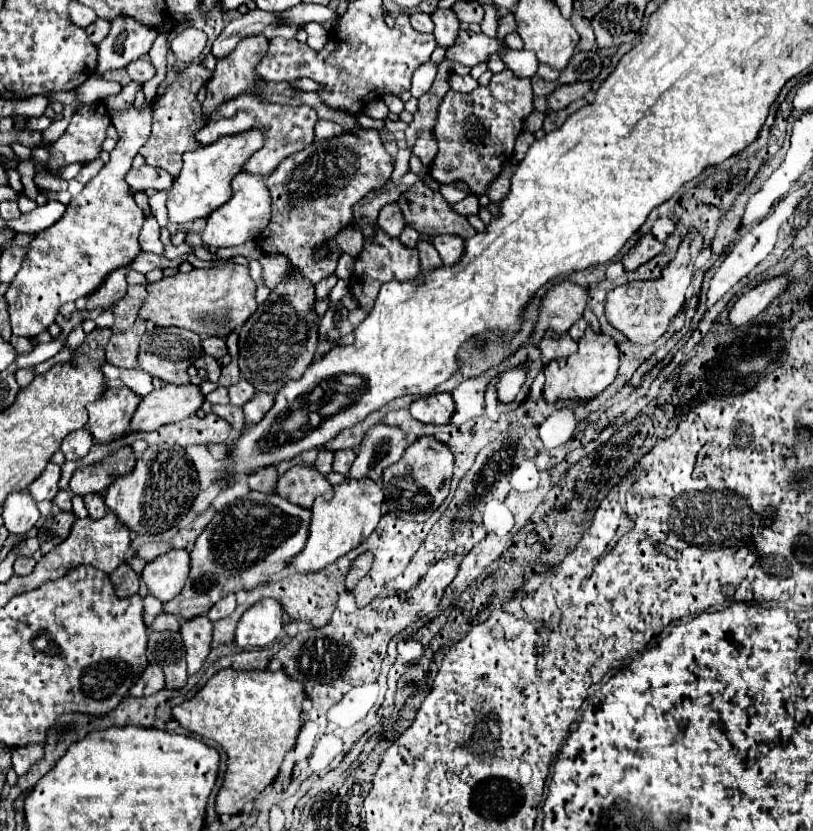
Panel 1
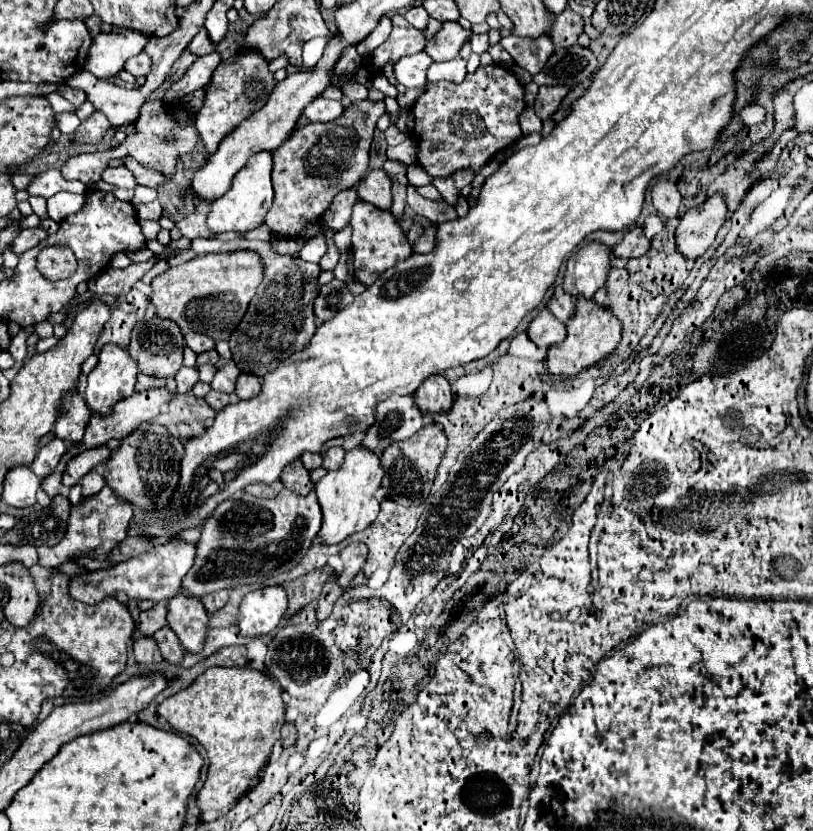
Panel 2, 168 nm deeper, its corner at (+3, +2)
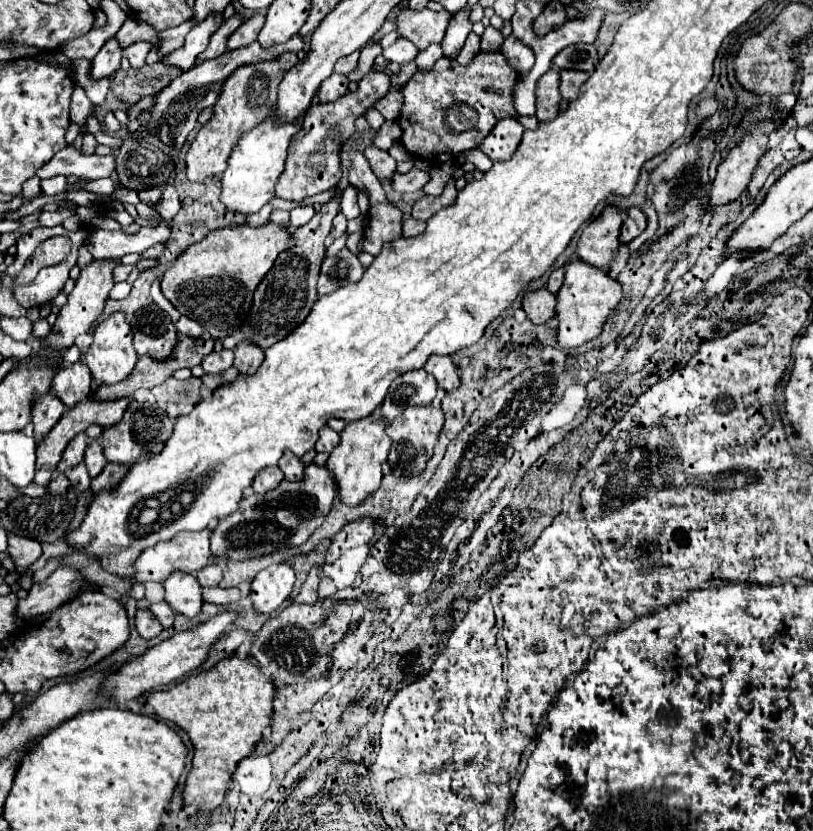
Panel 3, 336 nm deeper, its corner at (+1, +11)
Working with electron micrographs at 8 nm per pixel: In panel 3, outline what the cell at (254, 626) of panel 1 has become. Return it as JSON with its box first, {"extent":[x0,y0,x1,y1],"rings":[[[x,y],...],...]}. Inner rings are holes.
{"extent":[250,562,294,614],"rings":[[[282,562],[260,570],[258,576],[252,580],[250,588],[254,608],[258,612],[272,614],[290,598],[292,586],[294,586],[294,570],[290,564]]]}

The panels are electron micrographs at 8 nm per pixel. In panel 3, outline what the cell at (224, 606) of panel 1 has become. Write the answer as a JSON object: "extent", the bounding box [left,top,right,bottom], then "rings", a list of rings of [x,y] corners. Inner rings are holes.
{"extent":[196,562,222,586],"rings":[[[210,562],[208,566],[204,566],[204,570],[196,572],[196,578],[200,586],[218,586],[218,582],[222,580],[222,570],[216,562]]]}

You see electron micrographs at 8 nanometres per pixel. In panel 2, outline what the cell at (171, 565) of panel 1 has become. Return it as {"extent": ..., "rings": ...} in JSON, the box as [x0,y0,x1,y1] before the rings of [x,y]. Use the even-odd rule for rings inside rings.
{"extent":[70,541,196,603],"rings":[[[168,541],[162,545],[152,547],[150,551],[132,557],[124,563],[118,563],[110,569],[102,571],[92,571],[84,577],[72,577],[70,583],[70,595],[82,603],[100,603],[106,595],[116,595],[124,591],[130,599],[150,599],[150,601],[162,601],[162,599],[172,599],[180,593],[180,583],[182,577],[188,573],[188,569],[194,563],[196,547],[186,541]]]}

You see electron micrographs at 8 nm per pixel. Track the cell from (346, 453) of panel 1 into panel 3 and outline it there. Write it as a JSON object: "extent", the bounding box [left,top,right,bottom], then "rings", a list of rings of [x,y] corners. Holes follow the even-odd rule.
{"extent":[316,426,340,454],"rings":[[[324,426],[318,434],[320,434],[320,438],[318,438],[318,442],[316,442],[316,452],[326,452],[326,454],[330,454],[330,452],[338,446],[338,442],[340,442],[338,432],[334,432],[330,426]]]}

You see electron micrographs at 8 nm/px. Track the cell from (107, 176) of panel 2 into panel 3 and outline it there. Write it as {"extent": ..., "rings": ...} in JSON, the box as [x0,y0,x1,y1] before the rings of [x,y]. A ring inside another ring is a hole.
{"extent":[36,146,114,180],"rings":[[[74,146],[62,148],[46,166],[42,166],[36,176],[38,178],[52,178],[56,174],[62,176],[76,176],[86,180],[108,178],[114,172],[114,156],[96,156],[96,154],[82,154]]]}

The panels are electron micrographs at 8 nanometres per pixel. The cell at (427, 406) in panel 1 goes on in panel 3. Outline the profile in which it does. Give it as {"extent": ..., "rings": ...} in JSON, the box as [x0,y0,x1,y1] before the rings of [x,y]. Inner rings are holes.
{"extent":[426,356,460,392],"rings":[[[434,356],[434,358],[428,358],[426,362],[426,372],[434,374],[438,386],[446,392],[454,390],[460,386],[460,376],[458,376],[458,368],[454,366],[452,358],[450,356]]]}

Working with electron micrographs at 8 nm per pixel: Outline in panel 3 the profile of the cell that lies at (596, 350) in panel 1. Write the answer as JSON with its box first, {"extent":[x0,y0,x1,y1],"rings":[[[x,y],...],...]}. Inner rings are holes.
{"extent":[556,258,622,348],"rings":[[[574,258],[566,266],[564,284],[556,294],[556,318],[558,318],[558,342],[562,348],[578,348],[584,342],[596,338],[602,332],[602,324],[614,312],[616,304],[622,300],[622,286],[618,280],[610,278],[604,268],[590,266],[580,258]]]}

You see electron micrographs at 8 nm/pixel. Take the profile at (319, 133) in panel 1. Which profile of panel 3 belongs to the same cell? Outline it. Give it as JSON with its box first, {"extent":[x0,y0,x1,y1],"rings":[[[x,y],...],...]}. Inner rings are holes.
{"extent":[316,74,350,102],"rings":[[[332,74],[330,78],[326,78],[326,82],[322,82],[322,86],[318,88],[318,94],[316,94],[316,100],[318,102],[334,102],[334,100],[338,100],[340,96],[344,96],[346,92],[348,92],[348,84],[350,84],[350,80],[348,80],[348,76],[344,76],[344,74]]]}

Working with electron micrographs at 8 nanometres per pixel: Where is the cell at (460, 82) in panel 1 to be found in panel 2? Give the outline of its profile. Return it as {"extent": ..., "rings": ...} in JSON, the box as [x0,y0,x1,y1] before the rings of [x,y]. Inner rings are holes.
{"extent":[428,57,466,83],"rings":[[[460,57],[444,63],[432,63],[428,69],[428,81],[452,81],[460,83],[466,77],[466,61]]]}

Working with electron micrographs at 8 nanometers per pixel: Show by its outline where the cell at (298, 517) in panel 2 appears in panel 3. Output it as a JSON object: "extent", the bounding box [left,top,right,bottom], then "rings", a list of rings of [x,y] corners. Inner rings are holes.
{"extent":[212,464,338,560],"rings":[[[308,464],[304,468],[304,478],[298,482],[284,480],[274,490],[262,494],[252,494],[242,498],[238,510],[228,518],[222,518],[212,532],[212,554],[226,556],[230,560],[246,560],[254,556],[272,554],[284,548],[294,548],[304,544],[310,534],[324,522],[330,506],[338,494],[334,478],[326,466]]]}

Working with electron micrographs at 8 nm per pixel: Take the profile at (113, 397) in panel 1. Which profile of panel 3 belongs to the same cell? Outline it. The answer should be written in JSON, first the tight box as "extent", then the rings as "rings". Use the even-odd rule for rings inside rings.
{"extent":[84,312,138,384],"rings":[[[114,312],[112,316],[108,316],[106,320],[102,320],[94,332],[92,332],[92,344],[84,354],[84,362],[90,366],[94,380],[98,382],[108,382],[108,384],[116,384],[122,378],[126,378],[134,366],[136,366],[138,354],[132,346],[132,338],[130,338],[130,324],[126,322],[126,316],[122,312]]]}

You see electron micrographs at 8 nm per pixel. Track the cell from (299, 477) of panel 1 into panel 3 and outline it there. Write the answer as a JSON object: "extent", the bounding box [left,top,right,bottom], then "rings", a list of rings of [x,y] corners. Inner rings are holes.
{"extent":[278,450,304,480],"rings":[[[288,450],[280,458],[278,468],[284,472],[286,480],[302,480],[302,476],[304,476],[304,464],[302,464],[302,460],[298,456],[290,454]]]}

